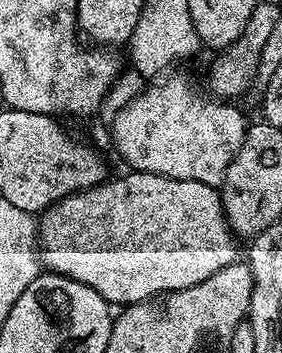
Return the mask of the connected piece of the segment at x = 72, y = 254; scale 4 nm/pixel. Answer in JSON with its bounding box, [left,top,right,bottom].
[40,172,239,308]

